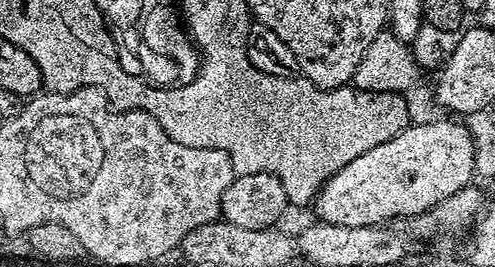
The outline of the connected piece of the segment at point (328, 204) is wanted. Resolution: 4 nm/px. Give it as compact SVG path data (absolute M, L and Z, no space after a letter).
M437 118L430 119L428 124L414 124L410 123L408 128L405 128L399 134L395 134L395 138L391 138L391 142L383 142L383 146L375 146L375 150L367 150L367 154L359 154L359 158L355 158L355 162L347 162L347 166L343 166L343 170L339 170L334 176L329 179L328 183L321 188L317 194L315 201L315 209L322 221L326 224L334 224L335 226L371 226L372 224L378 226L388 225L389 220L397 220L400 216L413 216L419 218L424 212L429 212L437 204L443 203L447 198L451 198L459 190L470 187L472 176L475 176L475 169L477 166L477 155L475 154L475 146L473 139L469 133L468 127L464 123L458 122L453 118L445 118L449 120L437 120Z

